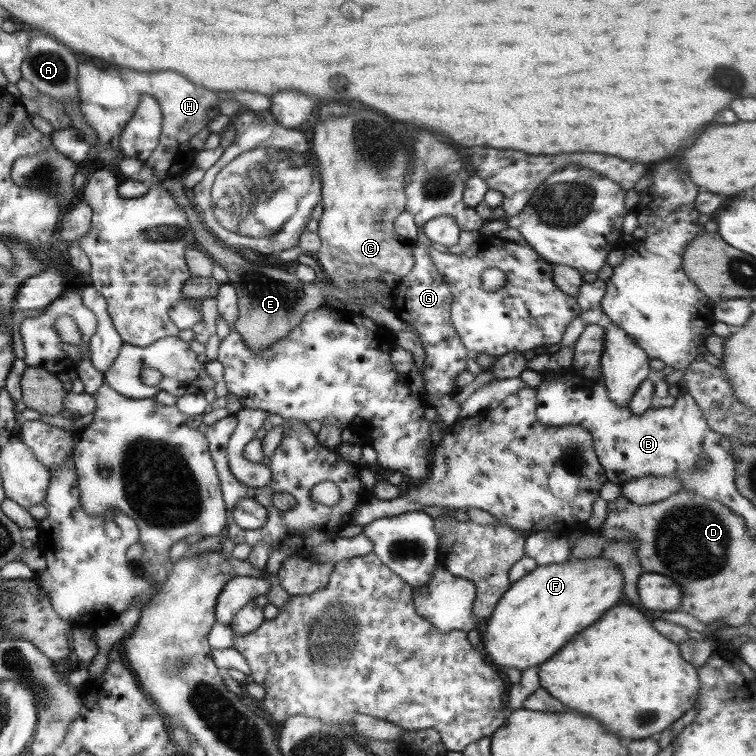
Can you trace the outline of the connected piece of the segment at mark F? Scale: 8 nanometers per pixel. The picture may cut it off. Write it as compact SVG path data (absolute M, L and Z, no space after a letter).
M605 557L569 559L561 564L536 566L519 580L510 583L488 616L487 626L481 638L487 662L497 669L516 668L520 672L529 666L545 662L549 656L553 656L553 652L557 652L565 642L569 642L577 632L581 632L581 628L591 626L595 620L599 620L599 616L605 610L619 604L623 600L621 586L623 586L621 571Z

